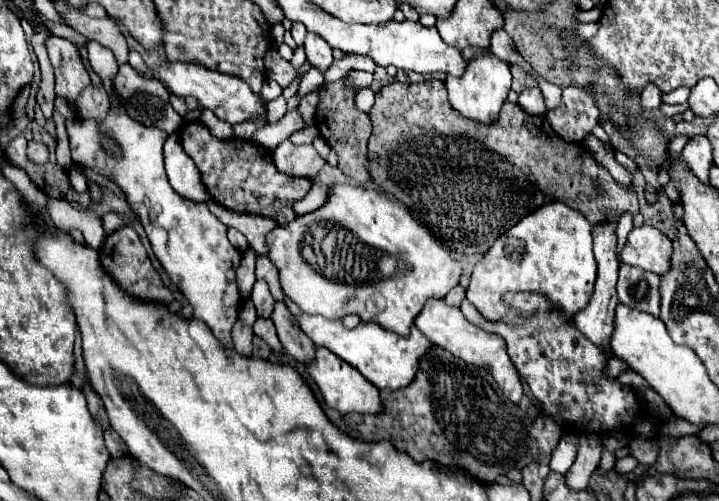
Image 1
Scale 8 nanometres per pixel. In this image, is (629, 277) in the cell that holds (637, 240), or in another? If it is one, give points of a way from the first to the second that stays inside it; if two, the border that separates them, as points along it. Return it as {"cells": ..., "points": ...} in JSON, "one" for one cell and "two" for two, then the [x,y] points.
{"cells":"two","points":[[621,264],[633,265],[634,267],[639,267],[644,271],[656,273],[656,275],[660,276]]}

